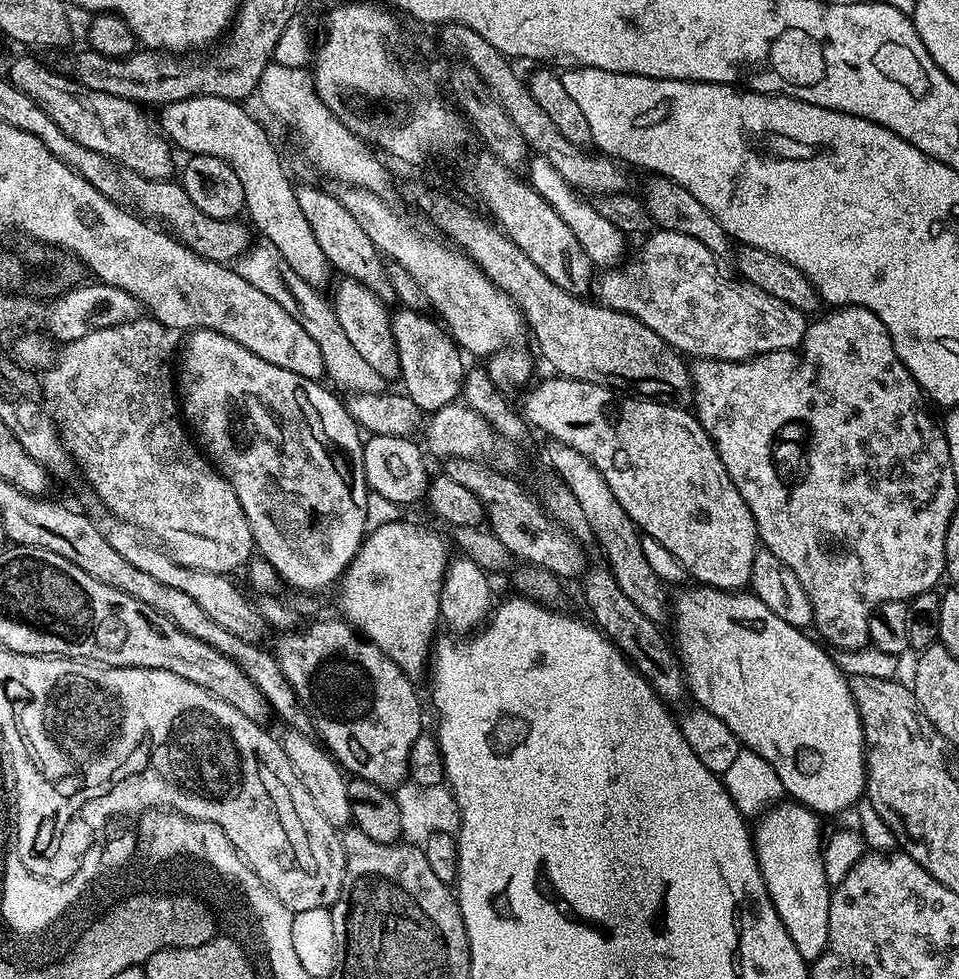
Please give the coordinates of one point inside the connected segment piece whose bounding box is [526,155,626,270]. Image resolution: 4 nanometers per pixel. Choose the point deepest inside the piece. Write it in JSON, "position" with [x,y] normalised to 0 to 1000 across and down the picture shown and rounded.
{"position":[630,249]}

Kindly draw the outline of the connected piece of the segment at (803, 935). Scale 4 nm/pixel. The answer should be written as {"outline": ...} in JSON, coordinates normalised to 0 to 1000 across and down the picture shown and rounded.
{"outline":[[[813,819],[801,825],[788,840],[788,878],[792,882],[803,921],[807,921],[811,938],[815,938],[815,946],[820,946],[820,954],[824,954],[828,966],[832,966],[832,974],[844,983],[852,981],[863,967],[868,916],[868,907],[859,892],[856,835],[836,821]]]}

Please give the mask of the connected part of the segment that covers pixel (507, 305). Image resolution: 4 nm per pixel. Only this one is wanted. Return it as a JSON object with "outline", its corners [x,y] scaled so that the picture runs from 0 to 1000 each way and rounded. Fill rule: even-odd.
{"outline":[[[360,191],[358,195],[353,197],[357,210],[365,215],[373,231],[377,231],[394,256],[406,267],[417,270],[419,276],[424,276],[428,284],[436,288],[436,292],[444,300],[449,318],[456,319],[454,322],[465,332],[468,343],[488,364],[490,362],[508,366],[514,360],[541,348],[538,346],[541,345],[542,338],[545,340],[548,335],[546,322],[527,298],[505,282],[505,278],[491,264],[474,252],[458,244],[449,245],[436,234],[429,233],[404,208],[406,205],[401,201],[371,191]]]}

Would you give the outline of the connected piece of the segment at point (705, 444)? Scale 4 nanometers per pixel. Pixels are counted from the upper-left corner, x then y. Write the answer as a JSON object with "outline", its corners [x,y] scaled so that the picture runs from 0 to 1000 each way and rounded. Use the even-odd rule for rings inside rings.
{"outline":[[[583,382],[577,383],[575,386],[577,388],[567,388],[564,392],[556,391],[554,395],[550,397],[552,400],[546,404],[546,417],[544,416],[546,429],[550,430],[558,440],[560,437],[561,440],[568,441],[569,444],[576,445],[571,447],[575,447],[579,453],[594,456],[599,460],[603,460],[603,464],[610,466],[628,484],[628,488],[632,490],[632,496],[636,498],[640,505],[640,509],[642,509],[649,517],[649,521],[653,521],[655,528],[663,534],[664,540],[666,540],[670,546],[682,550],[686,554],[690,554],[690,558],[694,558],[694,562],[699,562],[699,566],[703,566],[703,570],[707,570],[707,574],[711,574],[714,585],[716,585],[721,591],[722,588],[726,591],[723,593],[725,593],[727,598],[737,599],[739,601],[752,601],[758,605],[775,602],[784,591],[786,566],[790,563],[788,534],[782,525],[782,521],[778,517],[778,513],[774,509],[774,505],[770,505],[770,496],[765,496],[761,484],[757,484],[757,476],[753,476],[753,468],[749,468],[747,457],[742,454],[741,447],[738,446],[736,439],[730,434],[725,424],[713,415],[689,413],[686,409],[674,409],[664,407],[659,402],[648,402],[645,399],[637,396],[630,396],[628,393],[620,392],[619,390],[594,388],[591,384],[585,384]]]}

